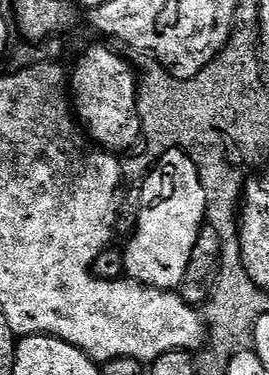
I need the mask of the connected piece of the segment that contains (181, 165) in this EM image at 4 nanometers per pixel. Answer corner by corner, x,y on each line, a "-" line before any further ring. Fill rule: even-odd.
183,151
165,152
155,164
141,185
146,209
139,214
134,237
126,244
125,275
154,288
174,290
186,279
192,246
196,246
196,238
208,220
204,186
192,158

